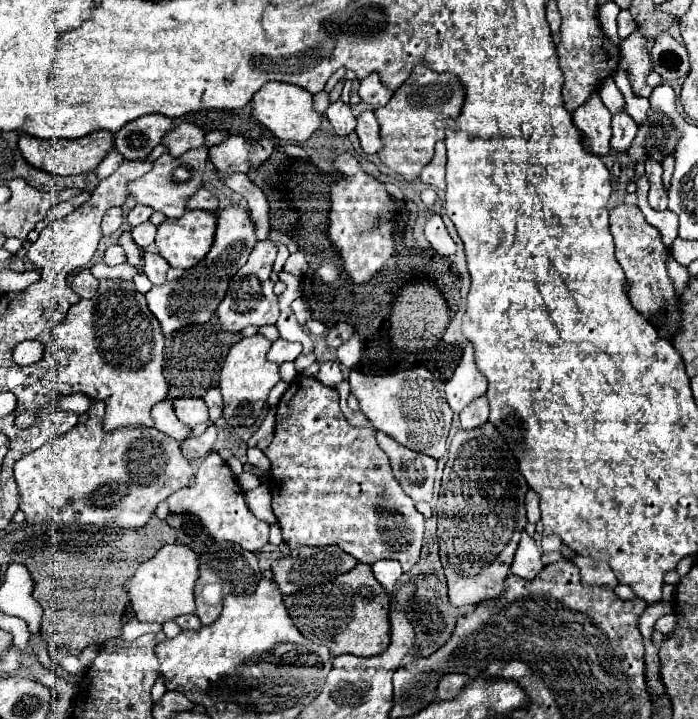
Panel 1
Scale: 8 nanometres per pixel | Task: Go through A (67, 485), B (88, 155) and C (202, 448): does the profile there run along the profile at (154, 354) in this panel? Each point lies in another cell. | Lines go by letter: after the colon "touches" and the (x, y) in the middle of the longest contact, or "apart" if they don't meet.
A: touches (119, 427)
B: apart
C: apart

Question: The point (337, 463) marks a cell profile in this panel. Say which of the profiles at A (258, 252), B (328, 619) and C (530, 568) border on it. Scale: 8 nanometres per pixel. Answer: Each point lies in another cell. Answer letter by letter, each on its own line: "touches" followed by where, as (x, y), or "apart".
A: apart
B: touches (365, 563)
C: apart

